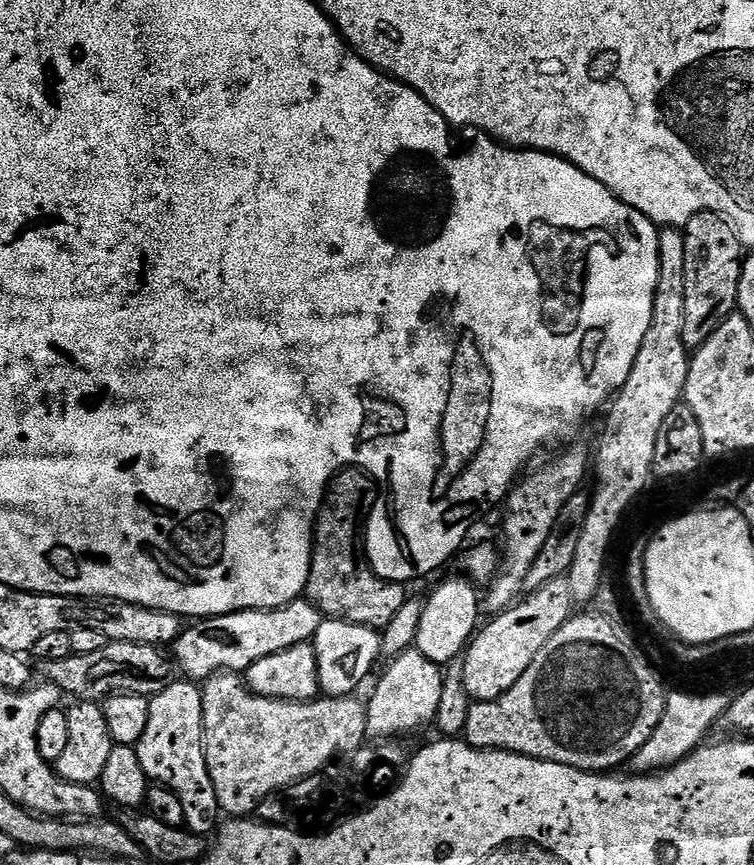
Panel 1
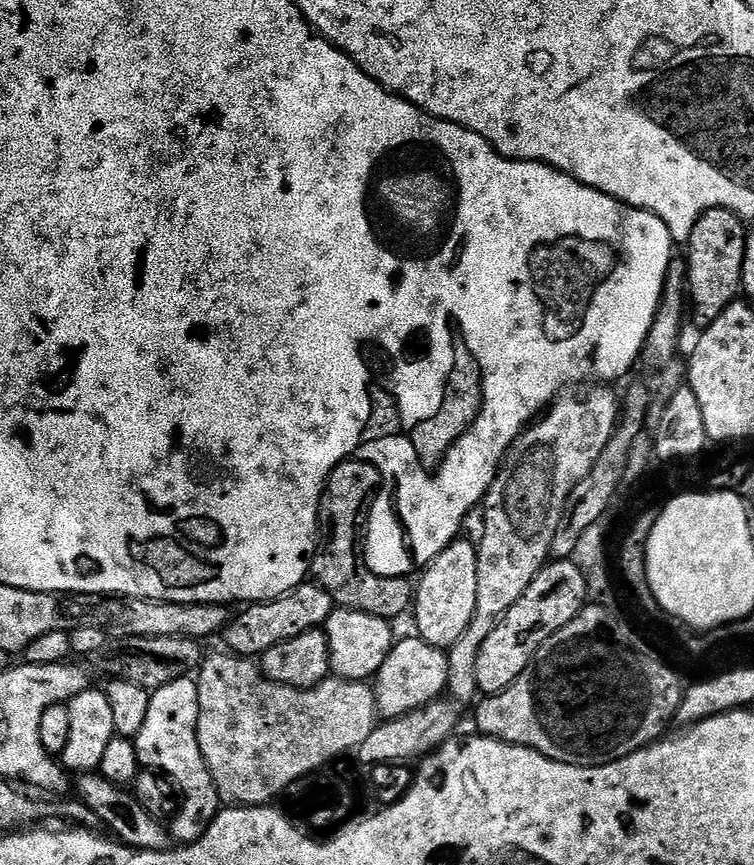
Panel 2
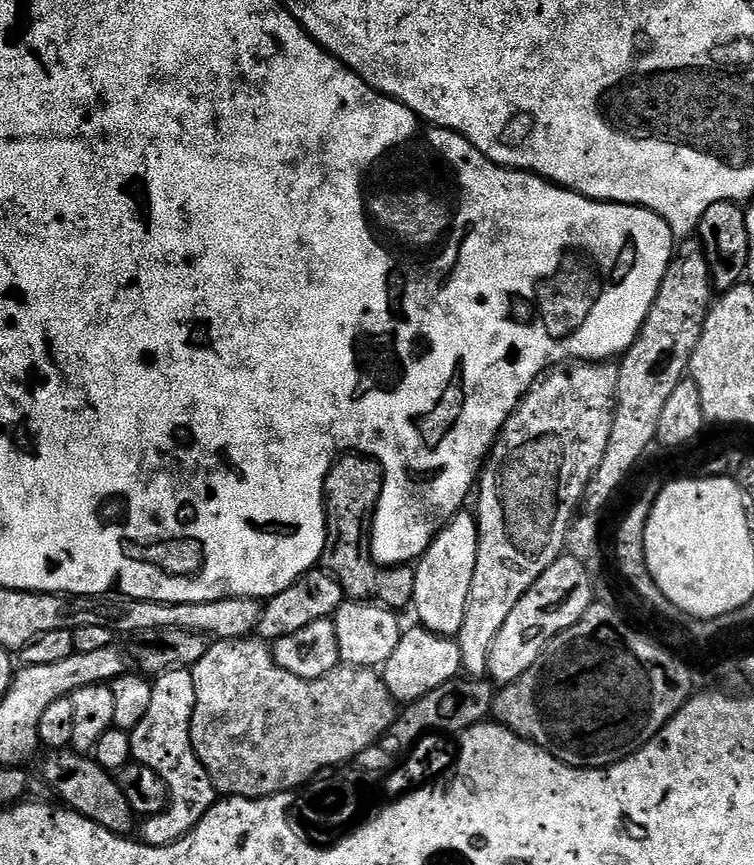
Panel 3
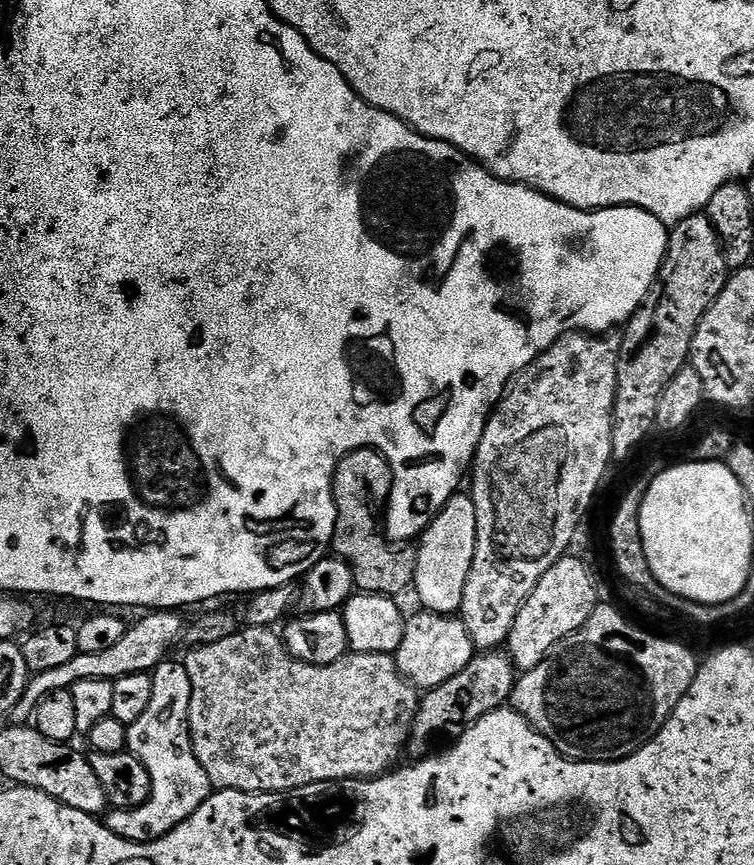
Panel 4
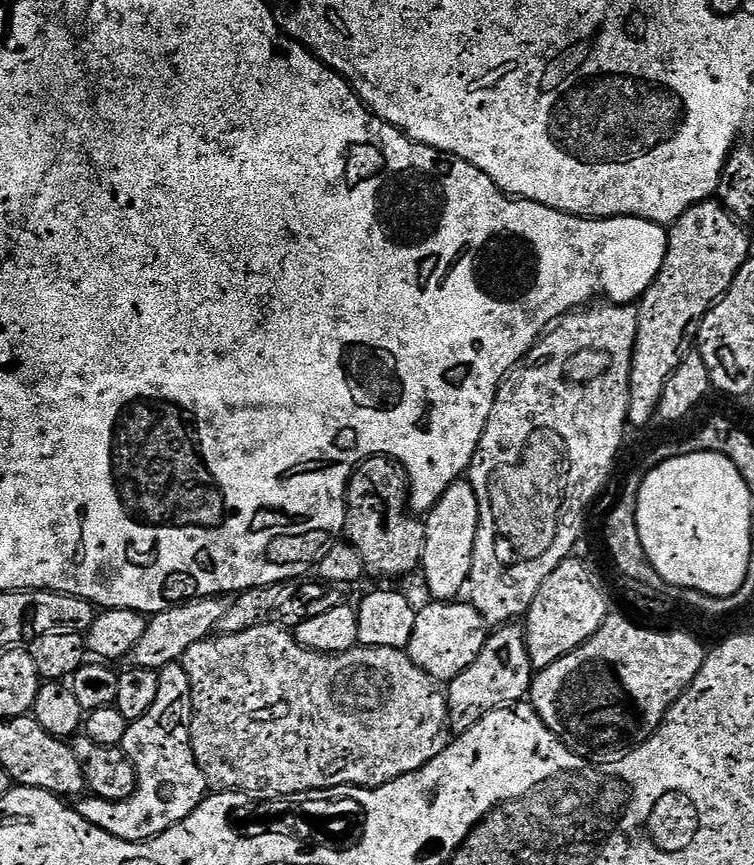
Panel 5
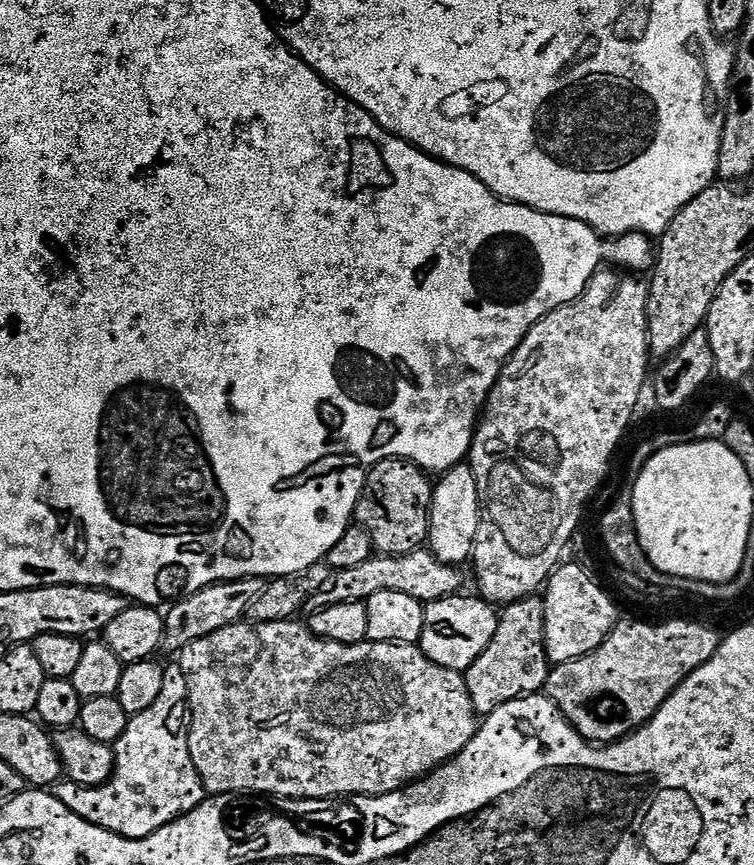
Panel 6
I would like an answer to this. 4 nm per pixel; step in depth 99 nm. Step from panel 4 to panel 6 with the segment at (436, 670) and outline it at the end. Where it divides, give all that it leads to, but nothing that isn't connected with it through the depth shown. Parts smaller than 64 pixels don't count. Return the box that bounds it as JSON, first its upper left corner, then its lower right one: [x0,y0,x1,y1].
[418,594,498,673]

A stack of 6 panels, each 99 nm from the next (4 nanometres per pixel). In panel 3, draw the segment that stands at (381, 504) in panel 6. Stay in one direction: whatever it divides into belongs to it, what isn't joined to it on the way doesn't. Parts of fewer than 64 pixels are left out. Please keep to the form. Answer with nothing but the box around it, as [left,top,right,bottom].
[322,454,415,609]

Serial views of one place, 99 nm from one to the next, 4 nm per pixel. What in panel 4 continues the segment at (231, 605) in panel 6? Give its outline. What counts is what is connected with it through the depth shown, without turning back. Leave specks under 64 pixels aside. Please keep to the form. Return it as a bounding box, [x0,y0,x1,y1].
[14,610,186,721]

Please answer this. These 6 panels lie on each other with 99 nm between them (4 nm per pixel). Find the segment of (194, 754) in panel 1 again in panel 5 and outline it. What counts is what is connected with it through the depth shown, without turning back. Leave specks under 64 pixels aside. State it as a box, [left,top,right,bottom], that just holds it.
[74,663,209,844]

